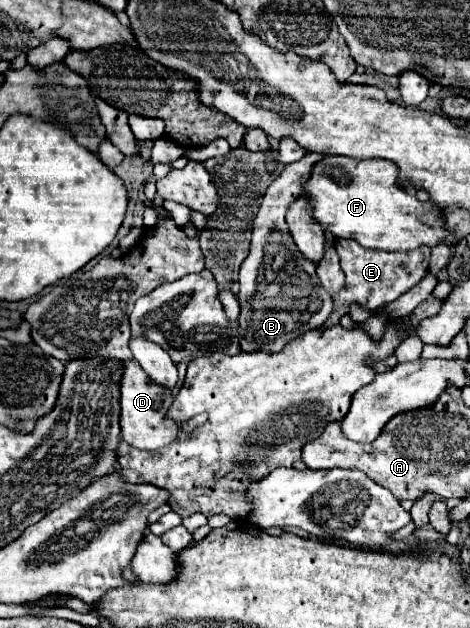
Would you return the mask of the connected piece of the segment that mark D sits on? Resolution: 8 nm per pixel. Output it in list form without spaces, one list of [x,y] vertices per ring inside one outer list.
[[[135,359],[125,361],[125,373],[121,379],[121,437],[131,447],[153,451],[167,447],[177,439],[179,427],[175,421],[167,419],[167,411],[171,403],[173,403],[171,391],[153,383]]]

